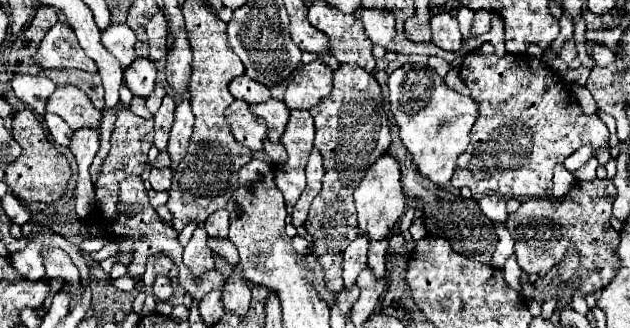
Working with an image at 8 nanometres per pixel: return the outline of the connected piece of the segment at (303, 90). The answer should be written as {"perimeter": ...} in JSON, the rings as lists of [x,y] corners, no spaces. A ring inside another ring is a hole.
{"perimeter":[[[315,59],[303,65],[285,91],[287,109],[311,109],[317,101],[323,101],[333,85],[333,69],[325,61]]]}

